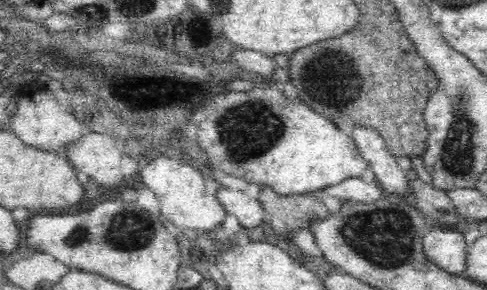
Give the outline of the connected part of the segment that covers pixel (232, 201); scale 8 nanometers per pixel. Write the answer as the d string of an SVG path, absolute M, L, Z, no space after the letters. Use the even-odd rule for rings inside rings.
M221 187L216 196L227 213L239 219L242 229L256 229L258 225L265 226L268 222L268 214L260 200L246 196L243 191Z

